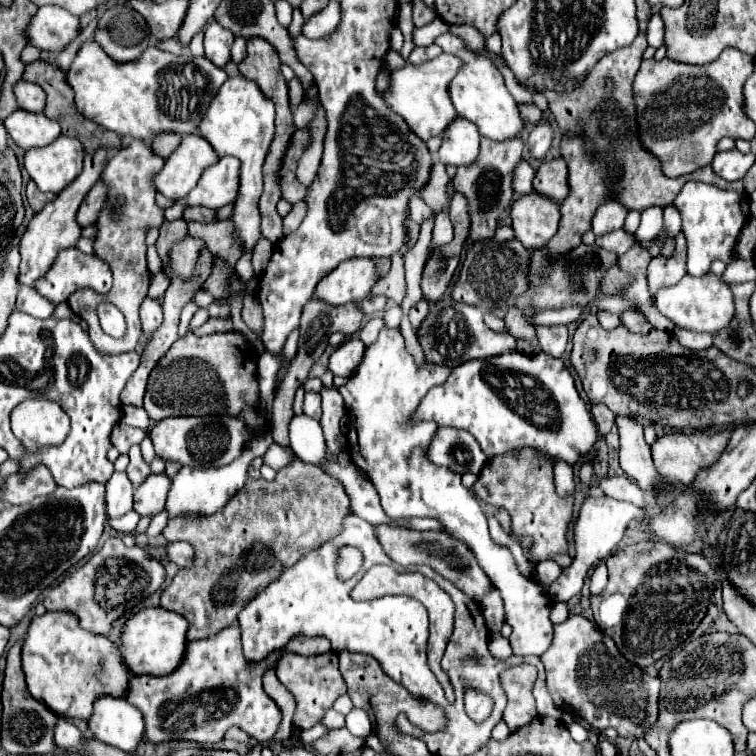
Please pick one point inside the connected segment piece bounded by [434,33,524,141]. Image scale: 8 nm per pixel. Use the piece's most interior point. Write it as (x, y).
(478, 92)

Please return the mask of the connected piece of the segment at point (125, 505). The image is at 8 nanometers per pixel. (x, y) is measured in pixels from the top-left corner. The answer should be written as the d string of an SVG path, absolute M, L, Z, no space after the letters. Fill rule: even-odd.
M112 473L112 479L106 481L106 505L108 505L108 517L122 517L128 511L132 511L132 493L134 487L126 473Z

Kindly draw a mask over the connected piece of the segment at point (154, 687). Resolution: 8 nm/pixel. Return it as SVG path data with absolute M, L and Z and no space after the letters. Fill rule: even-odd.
M230 625L222 631L218 631L212 637L206 639L196 639L188 645L186 657L180 663L180 667L164 677L154 677L154 675L138 675L130 679L130 691L128 691L128 701L136 707L140 707L146 723L146 737L152 743L162 743L162 741L192 741L200 745L214 745L220 743L230 727L240 727L246 731L252 739L260 743L268 743L272 735L276 733L280 725L280 709L276 703L264 693L262 689L262 677L270 667L276 667L280 655L284 649L276 649L270 661L266 663L254 663L248 665L242 659L242 641L240 641L240 631L238 625Z

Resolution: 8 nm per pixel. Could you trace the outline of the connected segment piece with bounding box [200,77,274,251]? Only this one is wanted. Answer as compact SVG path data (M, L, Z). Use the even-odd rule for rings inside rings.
M230 77L214 97L210 109L200 123L200 135L218 151L218 155L234 155L242 161L240 175L240 197L234 203L232 223L236 237L244 241L244 249L252 251L260 237L260 213L258 199L262 193L262 165L270 143L274 139L274 103L260 91L260 87L244 77Z

